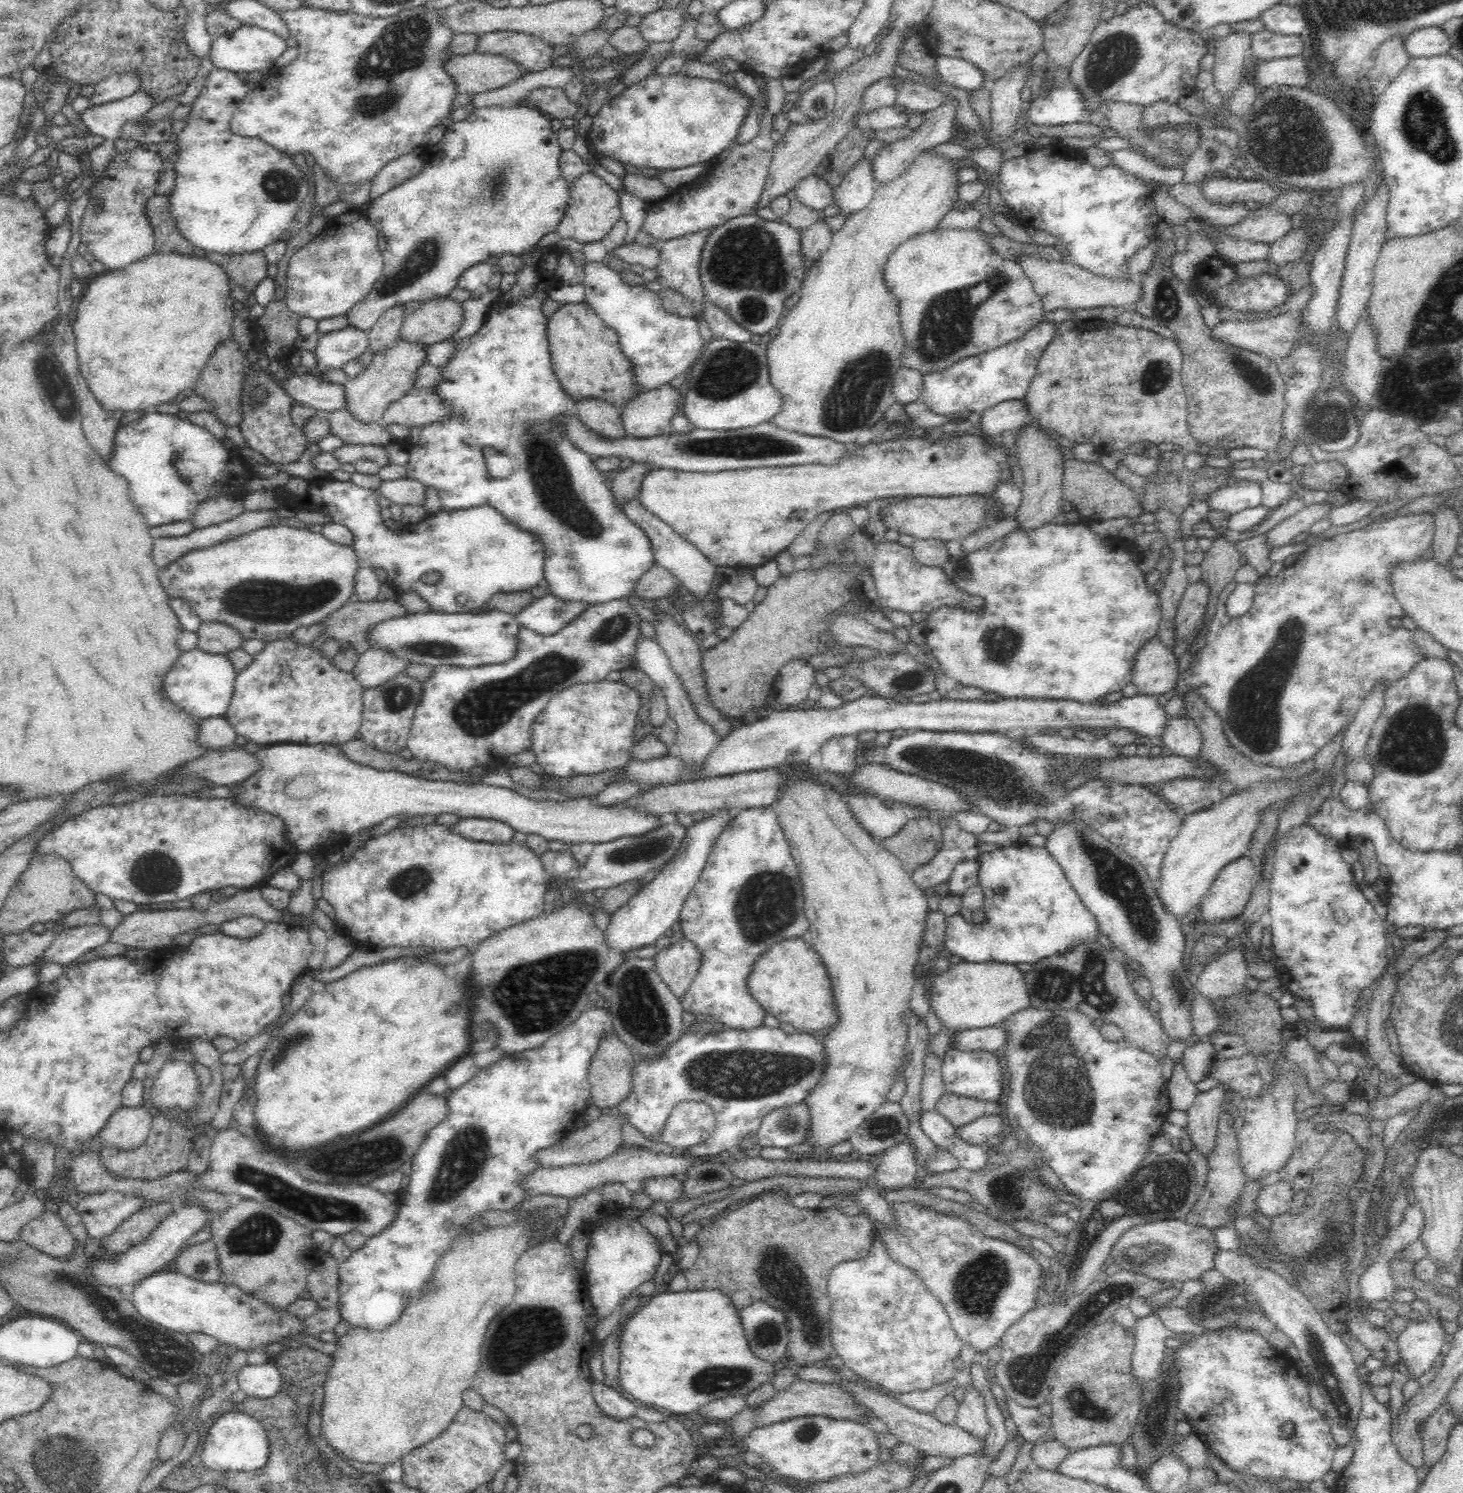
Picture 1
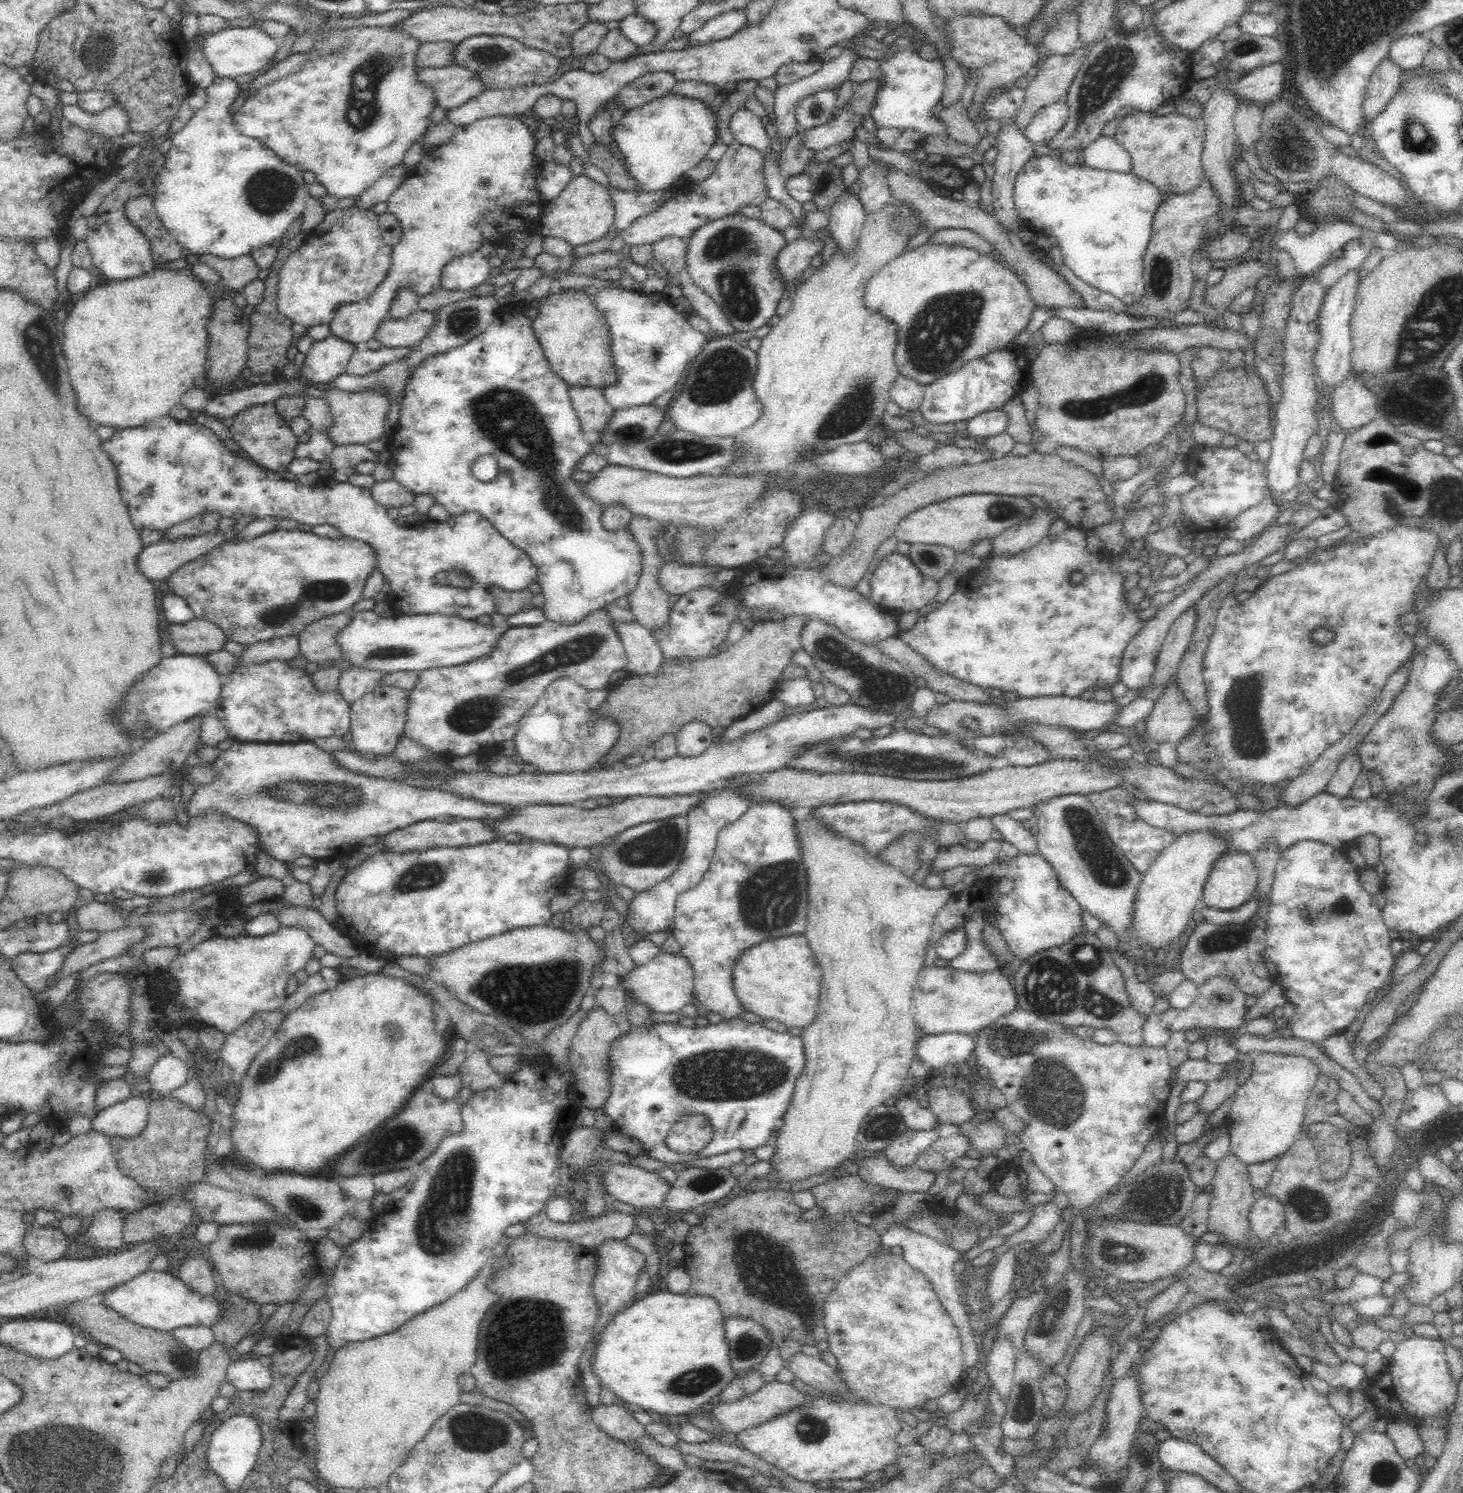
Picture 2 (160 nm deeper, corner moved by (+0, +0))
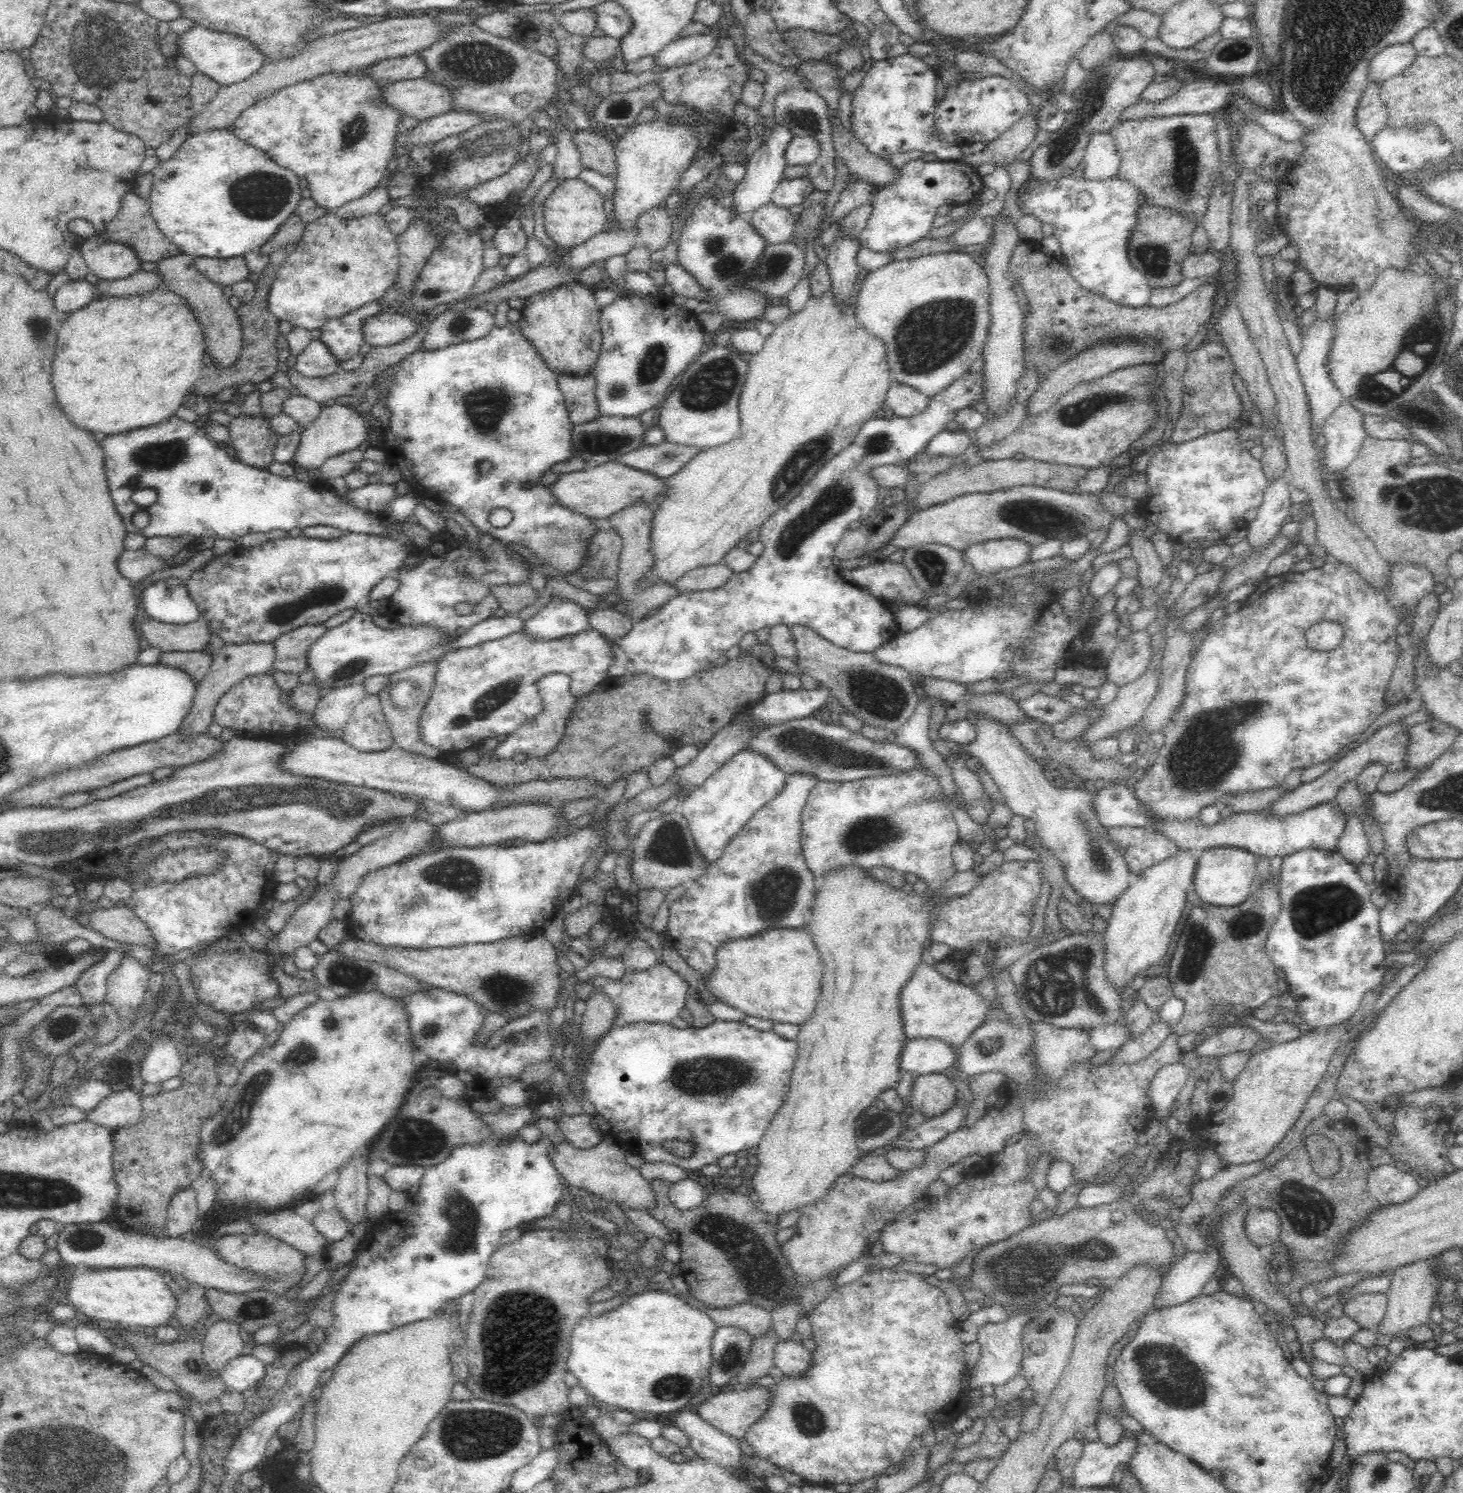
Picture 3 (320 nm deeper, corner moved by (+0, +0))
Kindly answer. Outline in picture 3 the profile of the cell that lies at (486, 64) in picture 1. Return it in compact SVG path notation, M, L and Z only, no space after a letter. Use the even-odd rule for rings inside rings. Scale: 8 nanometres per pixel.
M408 78L400 80L383 88L381 100L397 108L403 116L413 116L417 120L432 118L444 114L451 110L453 100L450 89L439 82L434 82L431 78Z

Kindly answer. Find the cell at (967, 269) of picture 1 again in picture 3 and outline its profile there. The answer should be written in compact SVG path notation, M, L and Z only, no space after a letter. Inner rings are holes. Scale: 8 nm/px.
M959 251L936 252L890 261L870 271L855 300L855 317L868 333L884 341L893 383L910 386L930 398L958 381L983 354L991 317L989 296L988 277L974 255Z

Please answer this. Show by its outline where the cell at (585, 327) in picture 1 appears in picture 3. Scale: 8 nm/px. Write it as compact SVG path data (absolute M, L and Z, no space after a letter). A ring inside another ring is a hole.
M576 280L568 281L550 290L525 297L525 302L520 312L521 319L517 323L523 332L523 337L534 346L538 355L549 366L550 370L556 372L556 374L559 373L566 376L592 374L596 360L600 356L600 350L602 350L602 335L599 325L601 309L596 304L592 291Z

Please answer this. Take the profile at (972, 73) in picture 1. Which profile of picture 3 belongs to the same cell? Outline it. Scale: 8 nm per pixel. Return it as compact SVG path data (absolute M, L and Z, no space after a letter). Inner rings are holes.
M910 53L873 61L852 94L851 133L872 155L880 158L888 159L896 153L918 150L935 154L937 160L959 160L963 155L962 148L950 141L942 141L935 132L933 108L937 103L937 78L934 67Z

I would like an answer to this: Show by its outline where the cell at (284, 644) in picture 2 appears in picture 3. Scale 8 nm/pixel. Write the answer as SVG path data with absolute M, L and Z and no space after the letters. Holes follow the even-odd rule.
M273 642L224 643L224 646L212 651L212 655L212 664L204 678L198 683L190 712L184 717L182 724L178 726L178 731L182 735L208 732L208 727L213 722L213 712L219 698L222 698L227 690L244 680L246 676L264 674L270 671L274 662L275 648Z

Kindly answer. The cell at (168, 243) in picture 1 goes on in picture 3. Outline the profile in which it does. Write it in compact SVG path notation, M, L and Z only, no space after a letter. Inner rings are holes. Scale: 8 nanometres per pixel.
M130 191L123 193L120 210L116 214L114 220L110 220L102 234L106 235L105 240L112 242L123 242L123 244L130 244L130 248L134 250L143 262L161 261L162 258L180 254L181 250L178 246L172 244L166 235L157 227L154 217L150 210L149 201Z

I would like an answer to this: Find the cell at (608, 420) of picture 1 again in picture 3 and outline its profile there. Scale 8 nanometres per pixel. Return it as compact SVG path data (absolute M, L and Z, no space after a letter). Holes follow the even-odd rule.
M558 373L558 387L564 395L566 409L574 425L586 424L600 416L596 400L596 382L591 374L566 376Z

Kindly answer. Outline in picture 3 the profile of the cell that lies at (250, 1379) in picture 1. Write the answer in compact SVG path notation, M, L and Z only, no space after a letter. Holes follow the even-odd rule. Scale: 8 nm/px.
M252 1354L240 1355L228 1361L221 1374L221 1380L229 1390L241 1393L254 1387L266 1375L266 1364Z

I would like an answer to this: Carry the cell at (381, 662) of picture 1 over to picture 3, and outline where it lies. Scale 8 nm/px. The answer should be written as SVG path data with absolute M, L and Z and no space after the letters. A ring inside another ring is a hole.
M362 682L338 686L324 692L313 710L315 726L328 732L342 729L356 705L368 694Z

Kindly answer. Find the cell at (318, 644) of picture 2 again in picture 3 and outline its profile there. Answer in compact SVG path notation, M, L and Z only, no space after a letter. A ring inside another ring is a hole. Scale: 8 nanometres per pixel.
M323 624L305 625L273 640L275 657L272 670L300 675L309 668L306 658L308 647L326 634L326 630Z

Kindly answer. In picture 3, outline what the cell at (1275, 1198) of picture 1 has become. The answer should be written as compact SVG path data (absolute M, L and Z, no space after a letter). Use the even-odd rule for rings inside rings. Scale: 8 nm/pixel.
M1248 1208L1244 1226L1247 1239L1258 1247L1272 1245L1281 1232L1278 1215L1268 1208Z

